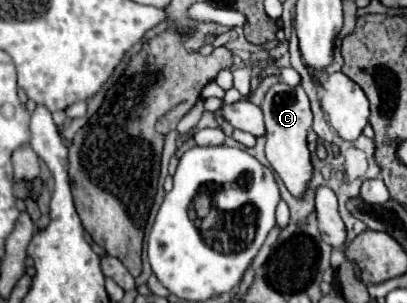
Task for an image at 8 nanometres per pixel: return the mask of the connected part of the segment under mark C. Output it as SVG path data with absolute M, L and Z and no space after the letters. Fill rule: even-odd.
M276 82L268 88L264 102L262 102L264 122L266 122L266 158L270 166L276 170L284 186L300 198L304 194L304 188L312 176L312 162L310 162L310 150L306 142L306 134L312 126L312 112L310 102L304 92L304 88L290 88L284 82Z

